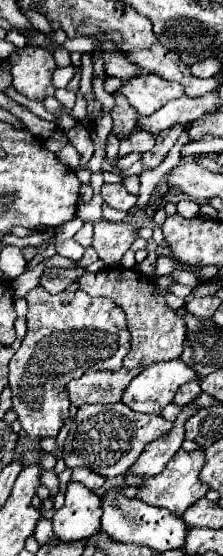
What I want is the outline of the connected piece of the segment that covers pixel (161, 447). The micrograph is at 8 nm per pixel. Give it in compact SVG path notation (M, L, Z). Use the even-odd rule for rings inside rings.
M185 408L177 420L175 420L175 428L173 432L169 432L167 436L153 440L151 444L147 444L147 452L143 452L143 456L139 456L139 460L127 470L125 476L135 474L135 476L155 476L159 472L163 472L163 468L167 466L167 462L175 456L175 452L181 448L181 442L185 438L185 420L187 416L191 416L197 408Z

